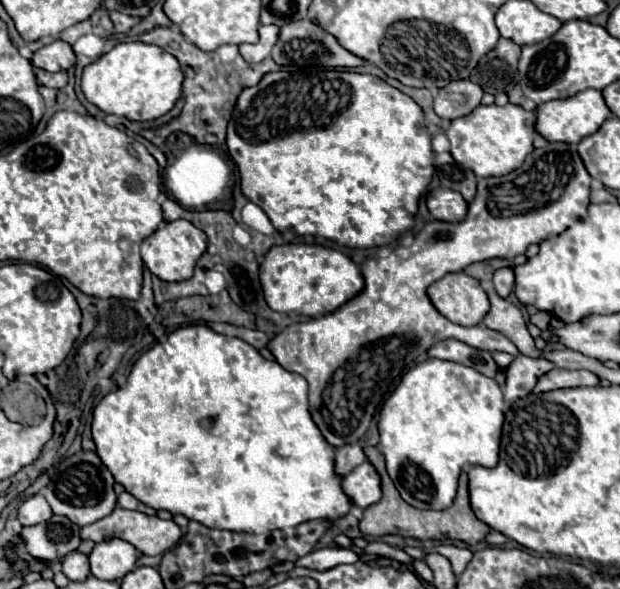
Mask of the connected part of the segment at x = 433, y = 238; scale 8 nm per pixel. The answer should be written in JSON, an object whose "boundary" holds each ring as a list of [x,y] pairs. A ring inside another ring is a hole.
{"boundary":[[[550,143],[546,149],[534,149],[532,155],[526,157],[524,165],[518,171],[512,171],[502,177],[486,177],[478,179],[478,191],[474,201],[470,201],[468,215],[460,223],[444,223],[444,221],[430,221],[424,229],[416,235],[412,245],[394,249],[388,257],[372,257],[362,263],[364,275],[364,291],[342,305],[338,311],[316,317],[304,323],[294,323],[282,329],[270,343],[270,351],[274,353],[276,361],[292,373],[302,375],[310,389],[310,415],[314,423],[320,427],[322,435],[328,439],[330,445],[336,449],[360,441],[376,413],[382,405],[382,395],[388,395],[394,379],[400,379],[410,365],[414,365],[426,351],[444,339],[458,339],[470,347],[482,351],[506,351],[510,355],[520,355],[518,347],[498,331],[486,329],[486,325],[462,327],[446,319],[430,301],[426,289],[442,279],[446,273],[464,271],[468,265],[478,261],[488,261],[494,257],[500,259],[514,259],[516,255],[524,255],[528,245],[540,245],[546,239],[554,239],[564,233],[574,221],[580,221],[586,215],[590,205],[590,181],[576,145],[570,143]]]}

